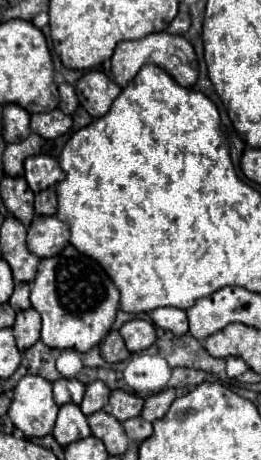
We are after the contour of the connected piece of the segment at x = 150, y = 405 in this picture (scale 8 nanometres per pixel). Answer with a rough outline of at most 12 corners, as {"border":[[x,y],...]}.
{"border":[[175,389],[145,399],[141,417],[161,419],[175,401]]}

